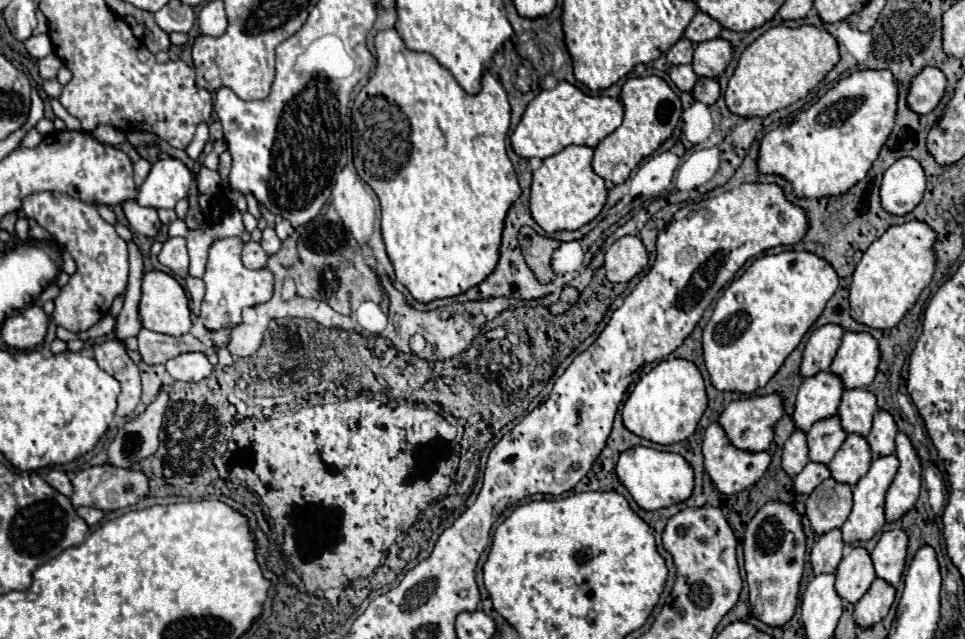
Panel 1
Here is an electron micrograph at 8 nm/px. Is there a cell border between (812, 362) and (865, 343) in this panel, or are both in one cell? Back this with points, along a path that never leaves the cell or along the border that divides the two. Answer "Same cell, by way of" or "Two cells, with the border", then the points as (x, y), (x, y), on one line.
Two cells, with the border (829, 371), (845, 332)

